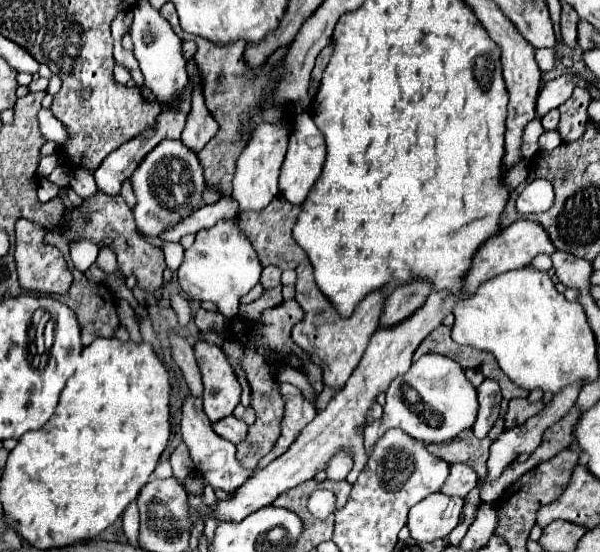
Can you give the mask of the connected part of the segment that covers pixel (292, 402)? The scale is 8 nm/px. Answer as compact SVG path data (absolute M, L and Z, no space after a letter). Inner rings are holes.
M281 384L281 394L285 400L285 416L283 416L283 424L281 424L281 436L275 442L273 450L259 462L257 468L265 468L271 460L279 458L283 452L289 450L289 446L295 442L295 438L299 436L299 432L315 418L315 406L301 394L299 388L291 386L291 384Z

